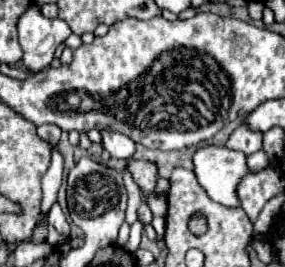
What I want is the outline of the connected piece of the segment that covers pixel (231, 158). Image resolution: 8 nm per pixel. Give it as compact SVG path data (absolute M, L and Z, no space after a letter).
M200 147L192 155L194 173L202 189L216 203L226 207L238 207L236 183L248 173L246 155L228 147Z

